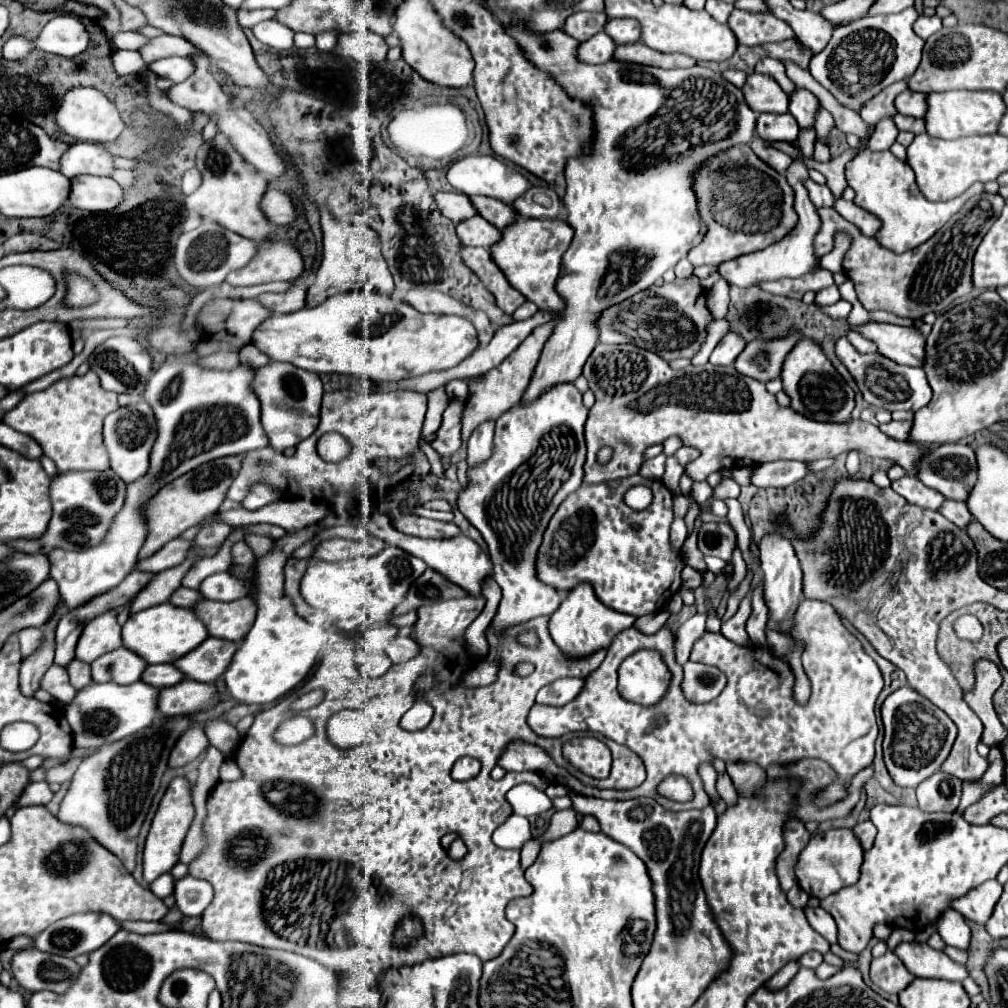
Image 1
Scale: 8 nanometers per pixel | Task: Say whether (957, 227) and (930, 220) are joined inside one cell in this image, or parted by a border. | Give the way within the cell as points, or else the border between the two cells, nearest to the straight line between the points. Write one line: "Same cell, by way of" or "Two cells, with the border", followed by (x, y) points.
Two cells, with the border (919, 246), (931, 239), (935, 233), (938, 233), (939, 229), (944, 227), (947, 221), (950, 221), (953, 215), (958, 213), (959, 209), (967, 202)

